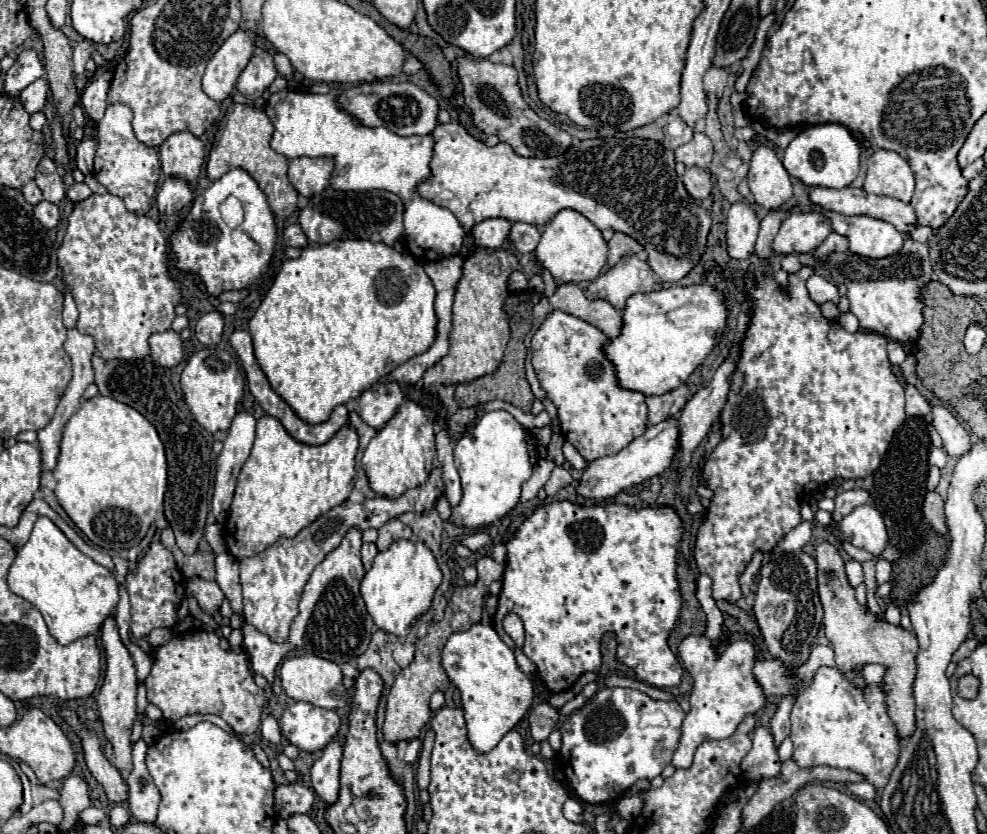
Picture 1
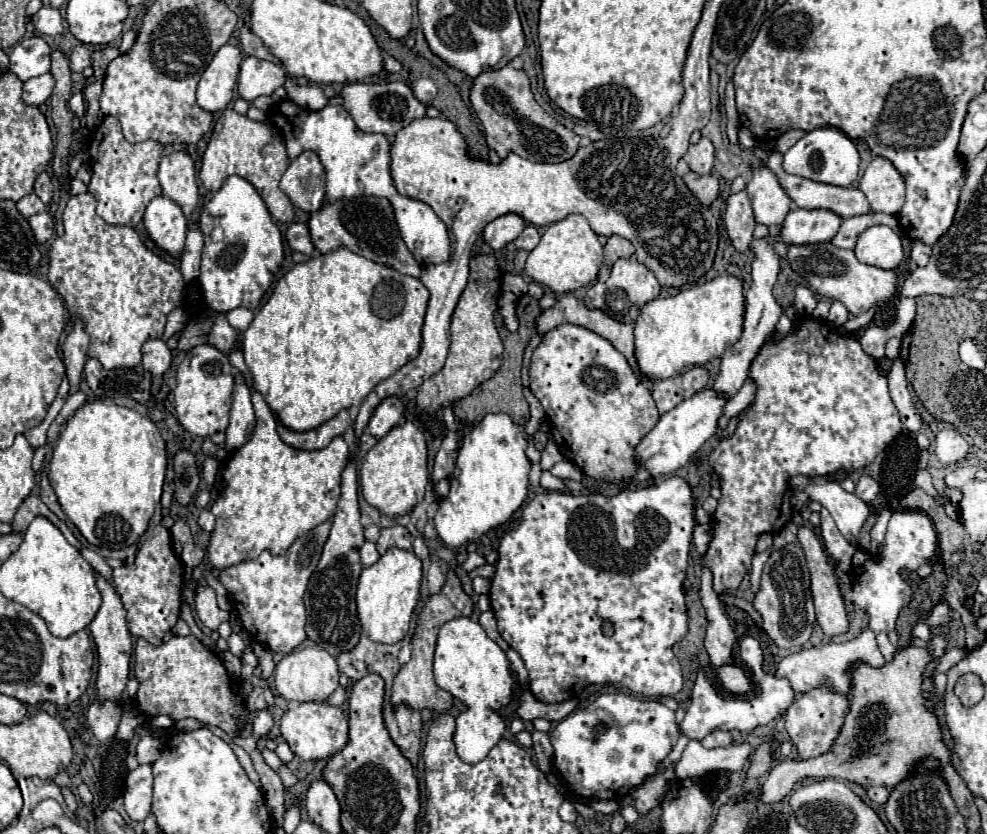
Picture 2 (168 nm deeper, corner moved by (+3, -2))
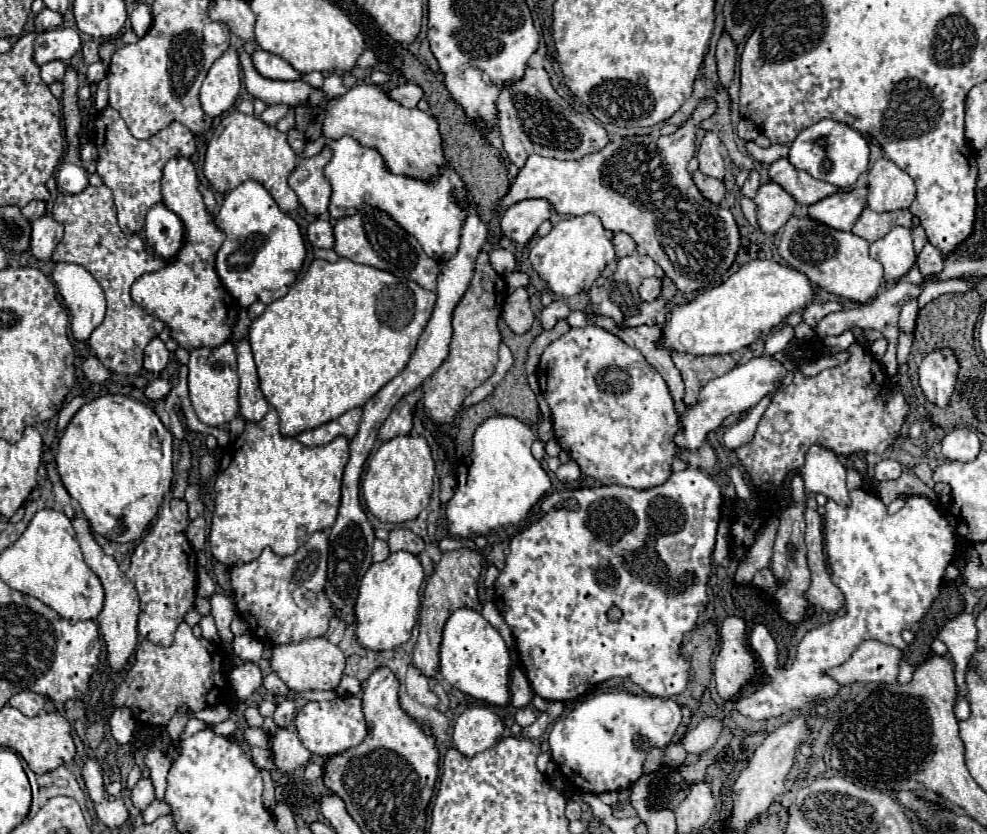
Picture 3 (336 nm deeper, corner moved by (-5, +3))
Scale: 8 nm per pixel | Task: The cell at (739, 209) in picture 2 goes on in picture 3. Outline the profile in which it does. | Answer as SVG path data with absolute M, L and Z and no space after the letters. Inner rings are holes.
M753 169L751 173L749 173L749 177L747 177L747 181L745 181L745 185L741 187L741 193L743 195L747 195L747 197L755 197L755 193L757 193L757 189L759 189L759 173Z

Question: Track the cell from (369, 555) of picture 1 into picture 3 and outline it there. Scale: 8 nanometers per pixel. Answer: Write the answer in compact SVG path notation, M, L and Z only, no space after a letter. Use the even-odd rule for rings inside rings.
M375 539L375 545L373 545L373 561L385 561L387 557L391 555L389 547L387 547L387 541L381 541L381 539Z

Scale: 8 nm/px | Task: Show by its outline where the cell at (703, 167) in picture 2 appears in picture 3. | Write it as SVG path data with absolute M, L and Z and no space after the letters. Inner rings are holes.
M705 133L703 141L701 141L701 147L699 147L699 153L697 153L697 159L699 159L699 171L709 175L709 177L715 177L719 181L723 181L725 177L725 161L719 153L719 137L717 133Z

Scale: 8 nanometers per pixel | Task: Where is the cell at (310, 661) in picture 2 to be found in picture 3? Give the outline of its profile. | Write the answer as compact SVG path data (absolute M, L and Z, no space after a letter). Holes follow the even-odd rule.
M323 637L303 639L299 643L275 645L273 653L271 653L271 669L293 691L309 691L309 689L327 691L327 689L337 689L339 679L345 669L345 655L337 645L329 643Z

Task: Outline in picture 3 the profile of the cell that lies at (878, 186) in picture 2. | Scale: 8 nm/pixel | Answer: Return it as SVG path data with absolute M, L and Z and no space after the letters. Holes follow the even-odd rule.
M881 157L869 171L869 209L877 213L907 209L915 199L913 179L893 161Z

